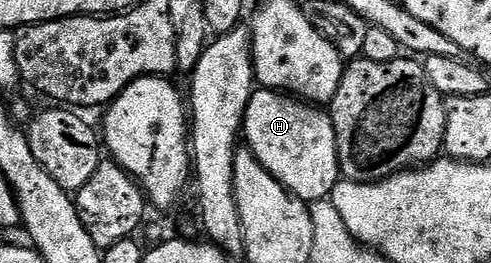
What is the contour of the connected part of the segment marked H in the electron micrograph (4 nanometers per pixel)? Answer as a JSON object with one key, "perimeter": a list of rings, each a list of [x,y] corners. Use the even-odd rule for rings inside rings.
{"perimeter":[[[256,89],[243,118],[242,134],[260,165],[308,205],[328,198],[340,182],[335,130],[330,114],[318,106],[275,89]]]}

